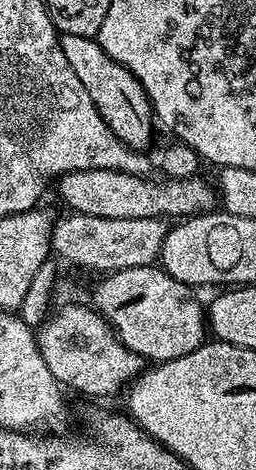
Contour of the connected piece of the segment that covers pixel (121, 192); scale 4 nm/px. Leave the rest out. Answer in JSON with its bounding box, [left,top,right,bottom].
[58,170,217,218]

